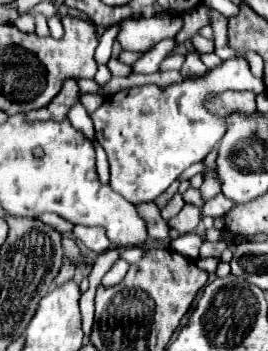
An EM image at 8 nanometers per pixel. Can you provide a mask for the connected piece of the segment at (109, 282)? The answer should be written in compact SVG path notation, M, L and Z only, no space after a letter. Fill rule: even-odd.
M118 258L114 264L112 264L112 268L104 274L104 278L102 278L102 284L104 286L114 286L114 284L118 284L124 276L126 276L126 272L128 272L128 262L126 260L122 260L122 258Z

